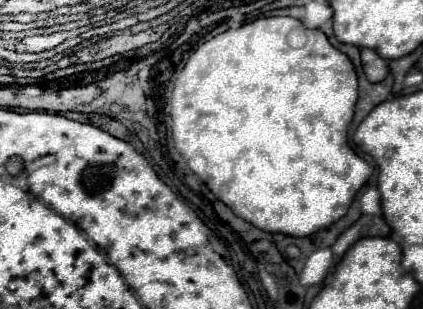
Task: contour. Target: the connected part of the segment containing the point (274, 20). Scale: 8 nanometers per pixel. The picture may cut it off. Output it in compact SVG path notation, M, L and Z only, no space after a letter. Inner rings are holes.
M262 17L256 21L247 22L238 28L230 28L204 45L196 49L196 53L188 59L184 71L176 79L174 91L172 91L172 139L174 147L180 151L180 155L188 161L188 167L208 185L208 189L226 203L238 217L252 223L254 227L268 231L268 233L284 233L290 237L306 237L312 235L324 227L330 227L336 223L344 213L348 211L352 199L362 189L362 185L368 181L372 167L358 157L350 145L348 145L348 127L354 117L354 105L358 99L358 75L342 51L334 49L328 41L328 37L320 29L306 31L306 45L304 47L292 47L288 37L290 31L300 29L302 23L294 17Z

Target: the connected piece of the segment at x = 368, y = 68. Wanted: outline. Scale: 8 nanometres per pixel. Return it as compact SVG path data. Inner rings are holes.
M362 49L362 65L368 81L378 83L388 73L388 61L382 59L374 49Z

